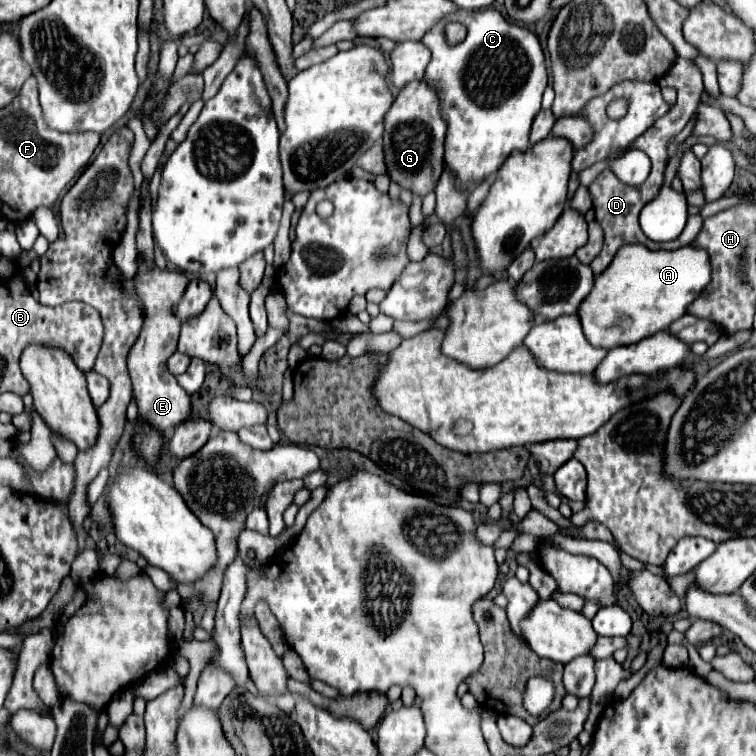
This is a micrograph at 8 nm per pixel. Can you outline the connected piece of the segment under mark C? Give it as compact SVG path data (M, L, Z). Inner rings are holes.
M492 8L476 12L456 10L444 16L422 36L422 44L432 52L424 82L436 90L442 118L448 124L446 168L454 176L456 188L468 192L490 178L512 150L524 152L530 148L528 132L548 84L544 52L532 30L508 22ZM448 22L462 22L468 28L462 44L448 46L444 42L444 26Z

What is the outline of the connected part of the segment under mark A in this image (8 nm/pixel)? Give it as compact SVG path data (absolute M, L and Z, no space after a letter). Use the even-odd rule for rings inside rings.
M626 244L618 250L604 274L596 276L596 284L588 300L578 308L578 316L586 338L600 348L628 346L648 338L688 312L688 306L712 280L712 264L708 252L696 246L678 250L648 250L644 244Z

